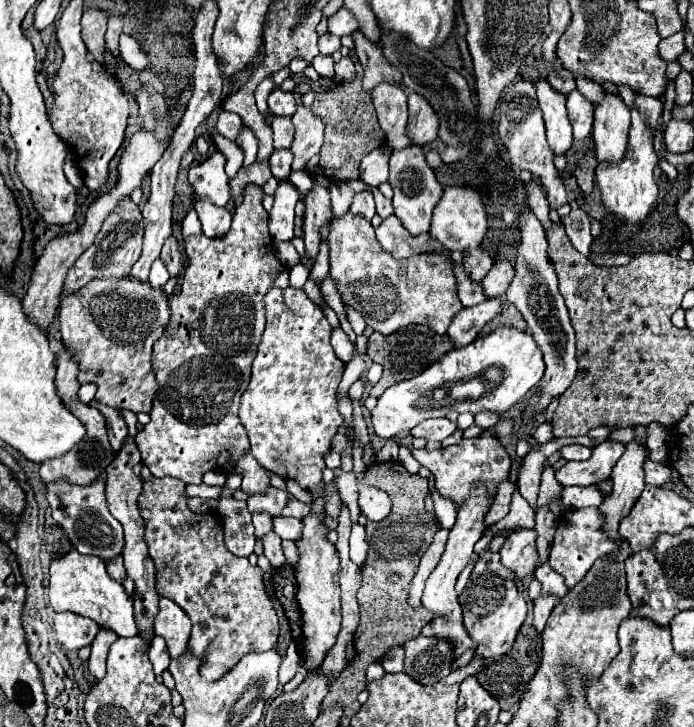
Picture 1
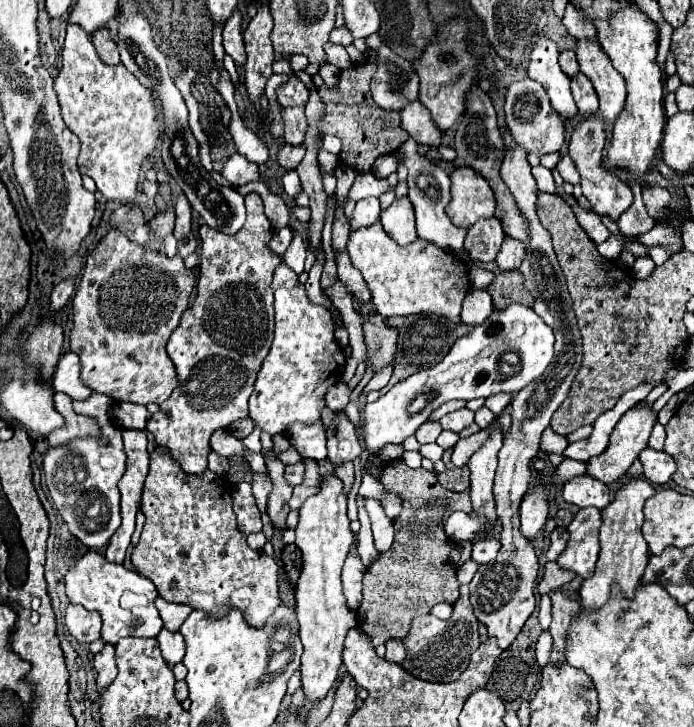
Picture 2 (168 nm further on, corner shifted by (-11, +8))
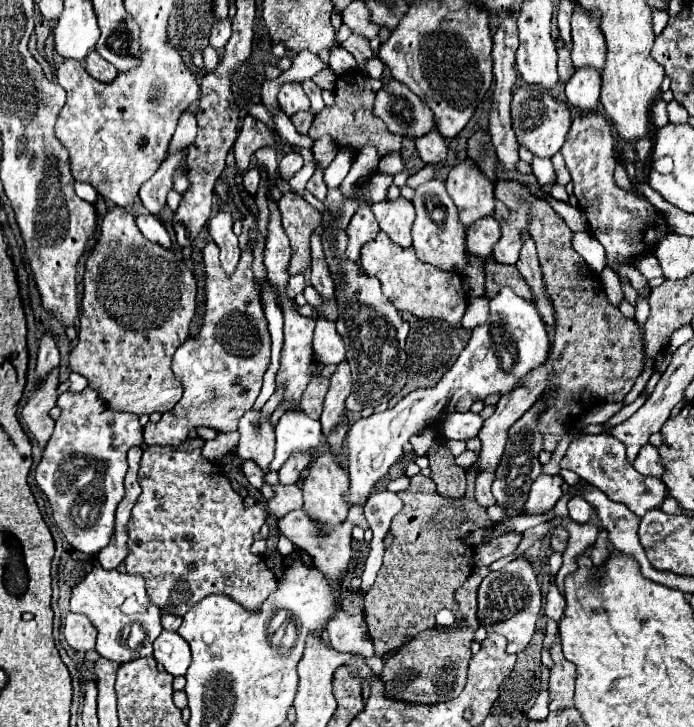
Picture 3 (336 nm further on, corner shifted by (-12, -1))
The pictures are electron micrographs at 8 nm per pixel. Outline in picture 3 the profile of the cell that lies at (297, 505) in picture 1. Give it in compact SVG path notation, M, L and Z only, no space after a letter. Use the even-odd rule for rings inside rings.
M186 440L178 448L170 446L148 446L142 456L138 482L142 486L142 494L132 508L132 518L128 522L130 534L130 552L124 560L128 574L140 574L146 580L146 590L150 600L168 614L184 616L194 604L210 594L224 594L236 600L240 606L250 612L258 612L260 604L276 592L276 576L266 566L260 556L250 552L254 542L254 532L264 524L266 514L284 516L292 510L302 508L302 490L300 486L282 486L276 484L276 496L268 500L264 506L256 504L246 508L242 504L242 496L232 490L230 482L218 472L218 466L208 462L200 450L204 440Z

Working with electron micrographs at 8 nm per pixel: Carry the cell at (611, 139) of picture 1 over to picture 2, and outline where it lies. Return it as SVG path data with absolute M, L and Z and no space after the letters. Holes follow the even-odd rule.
M577 39L575 55L581 71L591 79L599 95L601 117L607 123L613 123L619 117L619 111L623 111L623 103L627 97L623 77L619 75L619 71L613 69L611 59L597 41Z

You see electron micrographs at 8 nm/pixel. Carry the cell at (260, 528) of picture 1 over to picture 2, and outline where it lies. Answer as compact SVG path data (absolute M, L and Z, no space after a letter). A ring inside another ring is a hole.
M253 473L253 495L257 499L257 507L261 513L265 513L265 507L267 507L267 495L271 491L271 479L263 473Z

